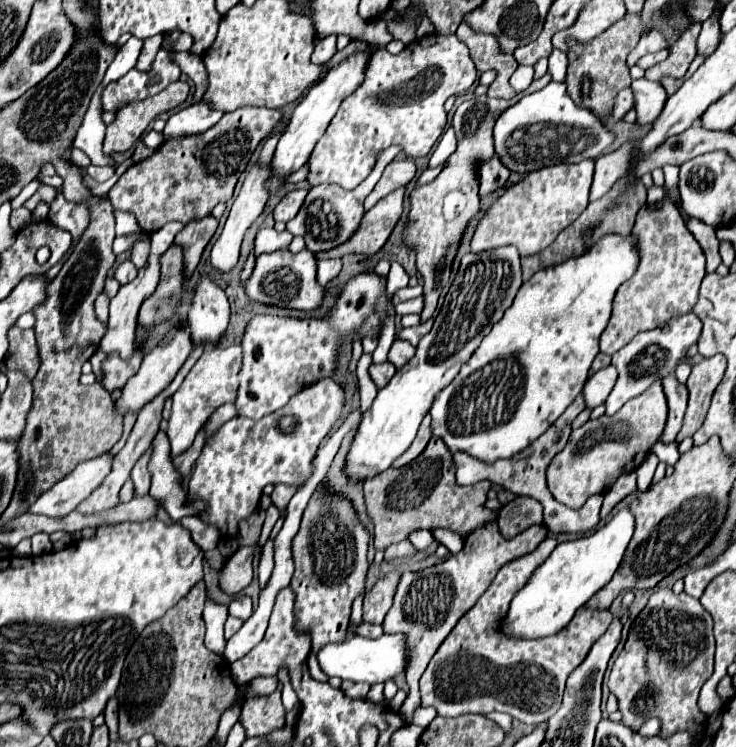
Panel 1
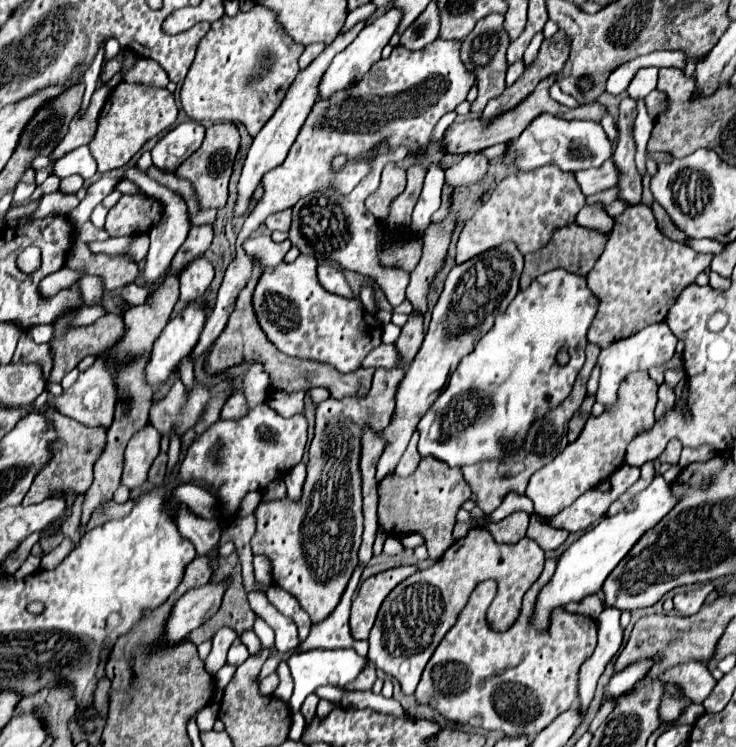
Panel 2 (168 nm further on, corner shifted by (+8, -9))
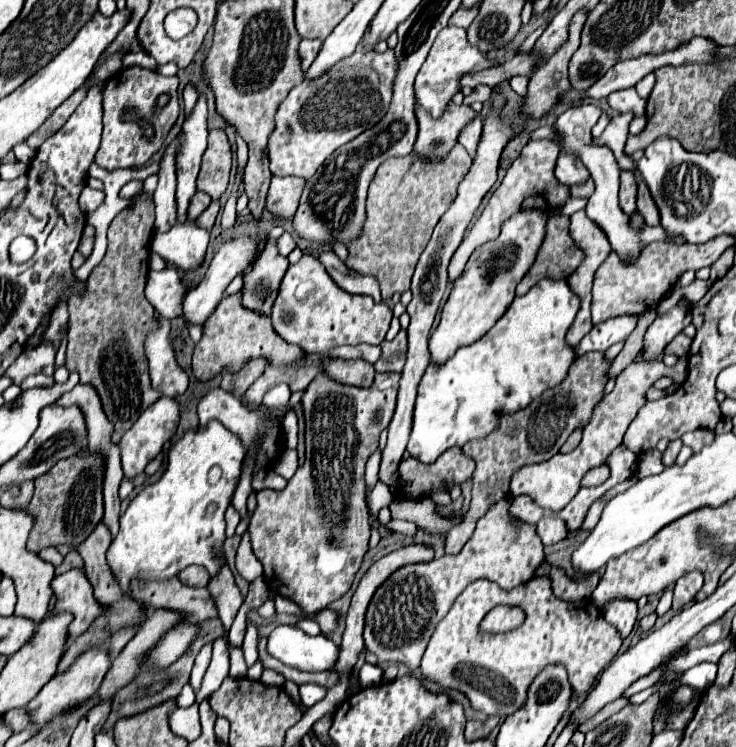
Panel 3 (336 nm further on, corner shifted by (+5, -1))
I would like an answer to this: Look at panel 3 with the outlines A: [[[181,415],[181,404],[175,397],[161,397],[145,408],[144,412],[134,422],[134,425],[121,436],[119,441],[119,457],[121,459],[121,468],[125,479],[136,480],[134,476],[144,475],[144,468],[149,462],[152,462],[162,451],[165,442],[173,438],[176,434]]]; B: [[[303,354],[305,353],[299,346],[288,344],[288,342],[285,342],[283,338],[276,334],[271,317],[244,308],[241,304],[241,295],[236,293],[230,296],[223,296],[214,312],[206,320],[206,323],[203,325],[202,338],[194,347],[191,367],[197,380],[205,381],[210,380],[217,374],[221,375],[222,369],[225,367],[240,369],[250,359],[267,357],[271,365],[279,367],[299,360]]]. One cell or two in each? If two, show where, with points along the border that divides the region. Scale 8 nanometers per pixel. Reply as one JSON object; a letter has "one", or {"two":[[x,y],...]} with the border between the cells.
{"A":"one","B":"one"}

